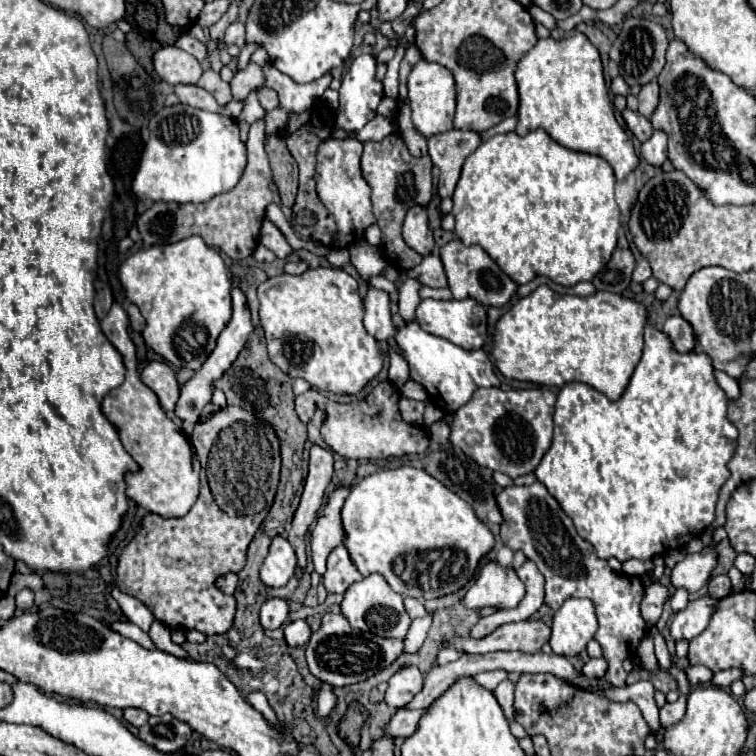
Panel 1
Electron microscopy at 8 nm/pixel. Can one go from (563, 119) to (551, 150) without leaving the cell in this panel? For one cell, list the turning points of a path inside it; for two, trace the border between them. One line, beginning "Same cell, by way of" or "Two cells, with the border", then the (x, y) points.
Two cells, with the border (516, 133), (519, 137), (525, 137), (525, 135), (535, 131), (535, 129), (544, 129), (549, 134), (549, 137), (552, 137), (563, 147), (592, 155)

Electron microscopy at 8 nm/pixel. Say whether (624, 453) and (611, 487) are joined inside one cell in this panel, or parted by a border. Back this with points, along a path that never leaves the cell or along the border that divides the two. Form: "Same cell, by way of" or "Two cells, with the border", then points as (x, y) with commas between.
Same cell, by way of (617, 467), (608, 469), (615, 486)

